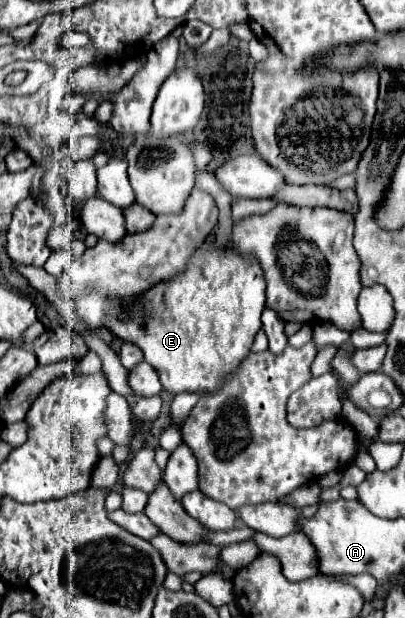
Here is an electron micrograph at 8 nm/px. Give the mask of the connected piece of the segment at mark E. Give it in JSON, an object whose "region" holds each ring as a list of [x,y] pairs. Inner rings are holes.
{"region":[[[203,243],[189,259],[185,273],[145,293],[143,311],[147,311],[147,303],[151,309],[149,315],[139,315],[131,321],[107,319],[107,327],[119,339],[131,341],[143,351],[145,361],[157,369],[165,393],[217,393],[221,383],[225,383],[251,353],[253,337],[261,329],[261,313],[265,309],[265,281],[259,263],[251,257],[241,257],[233,249],[221,251],[215,243],[211,247]]]}

